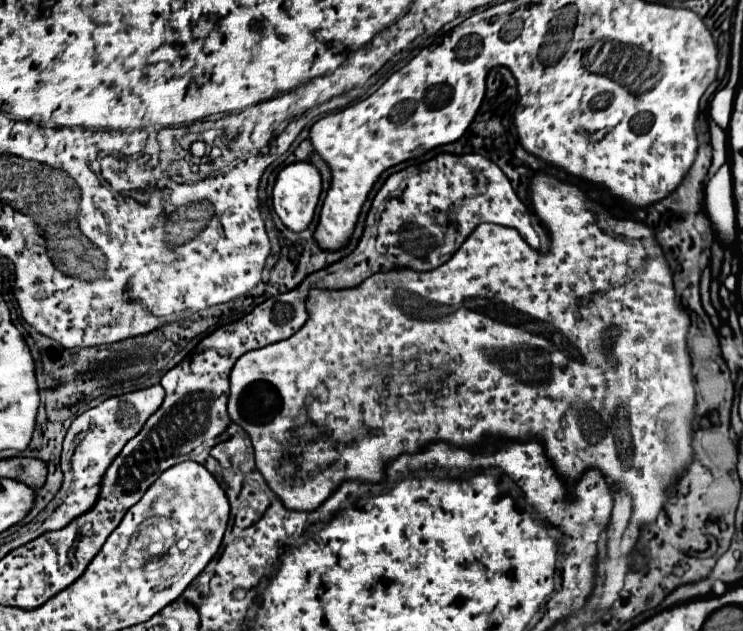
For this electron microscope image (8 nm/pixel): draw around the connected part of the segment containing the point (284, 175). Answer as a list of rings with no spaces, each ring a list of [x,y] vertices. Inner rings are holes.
[[[310,162],[286,166],[274,184],[274,212],[292,232],[304,232],[316,212],[320,198],[320,172]]]

